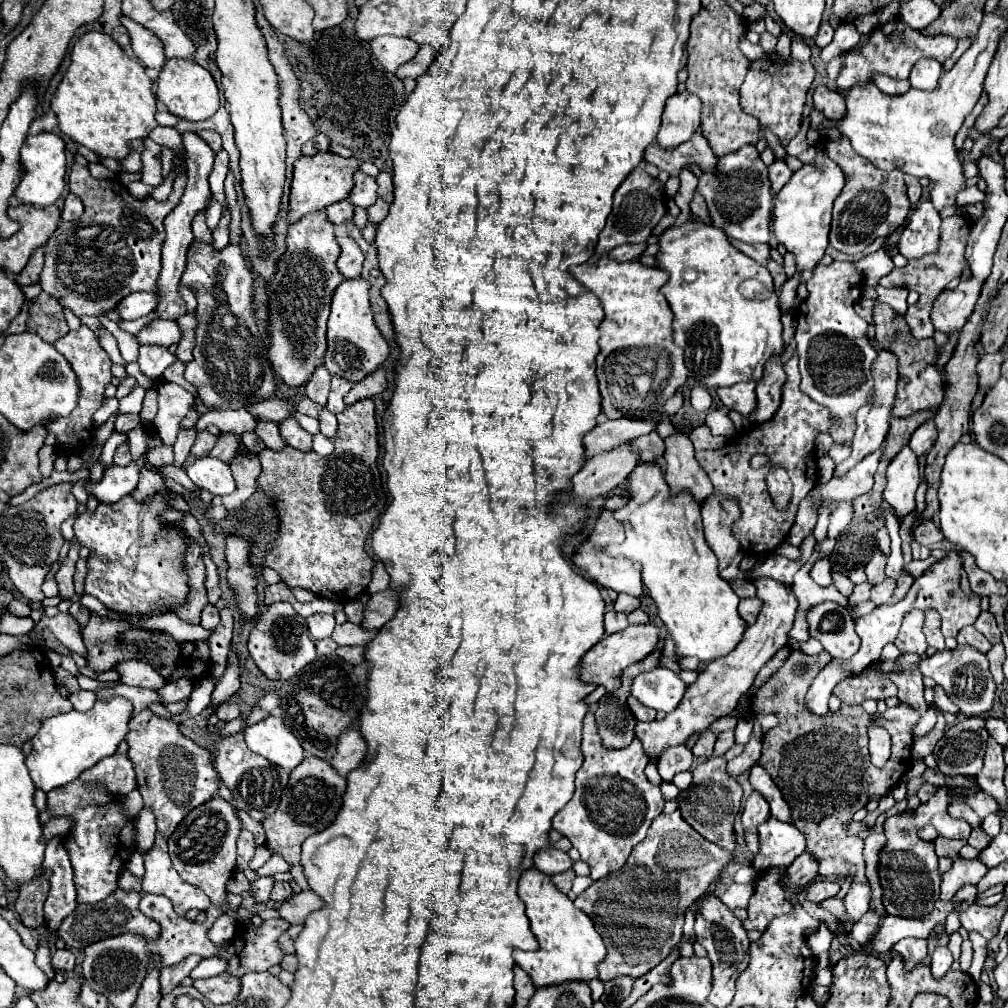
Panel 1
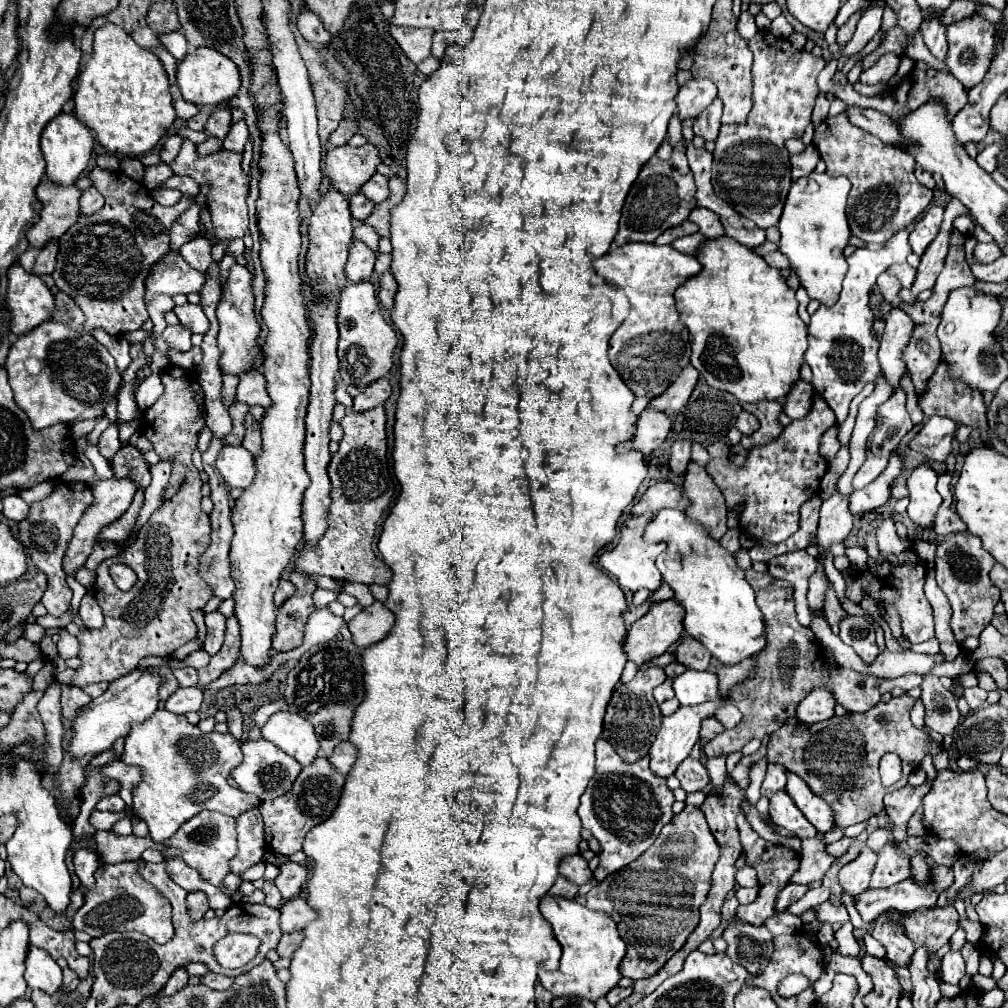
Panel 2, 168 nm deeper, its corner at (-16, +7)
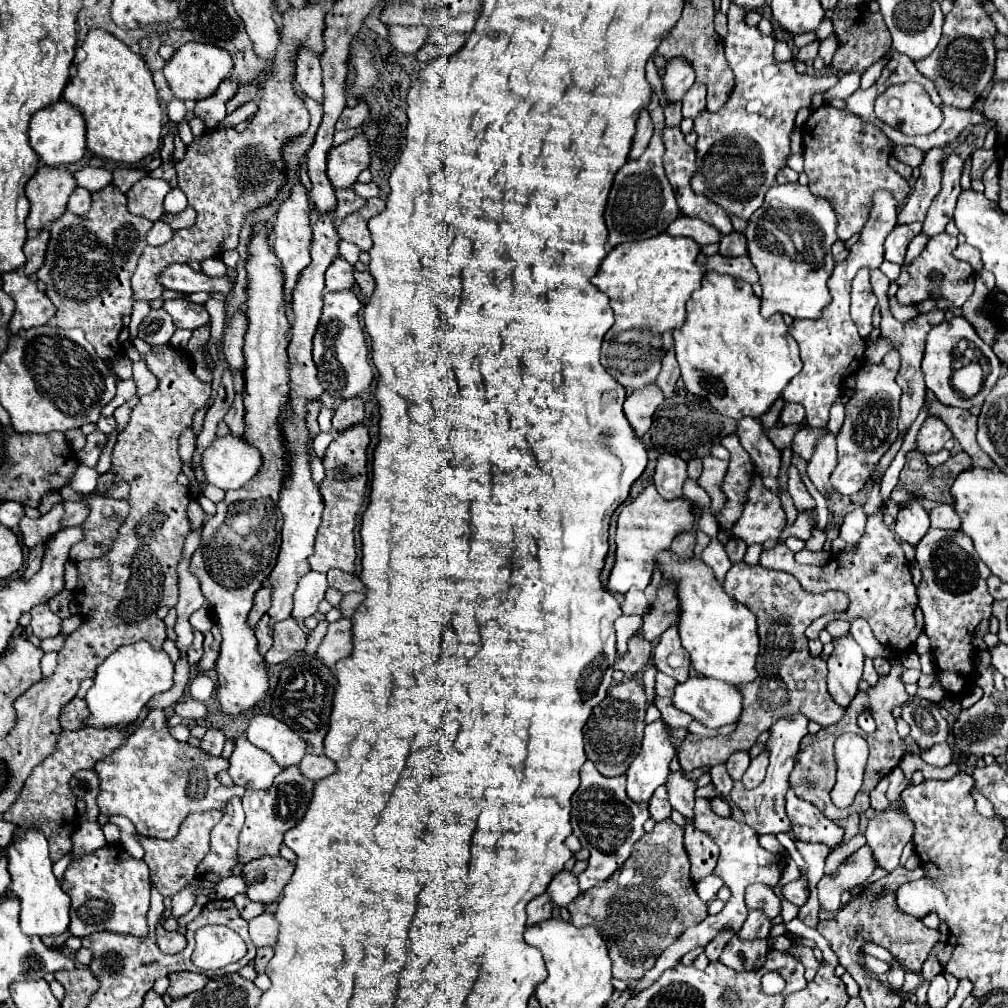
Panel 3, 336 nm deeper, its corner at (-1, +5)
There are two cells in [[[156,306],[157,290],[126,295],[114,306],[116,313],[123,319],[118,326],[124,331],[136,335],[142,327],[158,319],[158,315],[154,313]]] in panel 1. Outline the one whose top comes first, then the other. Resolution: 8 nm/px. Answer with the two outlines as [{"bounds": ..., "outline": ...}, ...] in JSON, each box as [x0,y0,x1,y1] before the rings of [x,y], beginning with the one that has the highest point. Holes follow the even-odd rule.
[{"bounds":[114,290,157,320],"outline":[[[157,290],[126,295],[114,306],[114,310],[124,320],[136,320],[152,313],[156,306]]]},{"bounds":[118,311,158,335],"outline":[[[153,311],[152,313],[149,313],[148,315],[141,318],[139,317],[139,319],[136,320],[123,319],[120,323],[118,323],[118,326],[124,331],[131,333],[132,335],[136,335],[136,333],[140,331],[142,327],[145,327],[148,325],[148,323],[152,323],[152,321],[157,320],[157,317],[158,315],[156,315],[156,313]]]}]

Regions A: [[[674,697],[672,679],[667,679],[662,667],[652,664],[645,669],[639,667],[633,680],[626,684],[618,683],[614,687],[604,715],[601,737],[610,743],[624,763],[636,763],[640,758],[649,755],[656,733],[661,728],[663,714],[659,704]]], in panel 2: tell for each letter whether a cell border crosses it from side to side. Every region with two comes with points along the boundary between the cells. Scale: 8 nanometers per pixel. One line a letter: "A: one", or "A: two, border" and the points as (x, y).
A: two, border (666, 678), (652, 691), (658, 705)

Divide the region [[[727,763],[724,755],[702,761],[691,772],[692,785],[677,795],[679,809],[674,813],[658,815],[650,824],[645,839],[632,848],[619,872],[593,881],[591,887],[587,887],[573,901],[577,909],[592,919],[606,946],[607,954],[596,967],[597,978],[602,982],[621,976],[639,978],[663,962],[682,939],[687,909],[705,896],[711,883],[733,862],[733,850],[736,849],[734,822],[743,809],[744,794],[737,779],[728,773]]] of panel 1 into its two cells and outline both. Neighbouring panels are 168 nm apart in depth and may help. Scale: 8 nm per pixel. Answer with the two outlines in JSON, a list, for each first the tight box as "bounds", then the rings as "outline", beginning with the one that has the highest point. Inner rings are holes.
[{"bounds":[678,756,743,850],"outline":[[[713,756],[702,761],[692,773],[692,785],[678,796],[680,814],[699,835],[716,846],[735,850],[736,833],[734,822],[743,809],[743,791],[737,779],[727,771],[726,757]]]},{"bounds":[573,809,733,982],"outline":[[[679,809],[674,813],[658,815],[650,824],[645,839],[632,848],[627,862],[619,872],[593,881],[591,887],[587,887],[573,901],[577,909],[592,919],[607,949],[604,960],[597,964],[597,978],[602,982],[621,976],[639,978],[663,962],[682,939],[687,909],[705,896],[708,887],[723,874],[733,858],[733,850],[716,846],[704,839],[684,821]]]}]

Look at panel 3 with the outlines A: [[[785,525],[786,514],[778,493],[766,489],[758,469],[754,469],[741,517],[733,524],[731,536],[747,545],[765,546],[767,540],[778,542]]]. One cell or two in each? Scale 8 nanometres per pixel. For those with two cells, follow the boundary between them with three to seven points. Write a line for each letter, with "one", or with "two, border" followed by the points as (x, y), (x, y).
A: one

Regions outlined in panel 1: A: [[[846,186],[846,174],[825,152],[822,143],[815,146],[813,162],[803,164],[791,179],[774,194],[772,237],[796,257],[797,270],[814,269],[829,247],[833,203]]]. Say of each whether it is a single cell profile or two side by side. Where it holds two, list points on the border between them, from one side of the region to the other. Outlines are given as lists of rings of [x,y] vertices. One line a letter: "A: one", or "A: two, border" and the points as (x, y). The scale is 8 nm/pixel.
A: one

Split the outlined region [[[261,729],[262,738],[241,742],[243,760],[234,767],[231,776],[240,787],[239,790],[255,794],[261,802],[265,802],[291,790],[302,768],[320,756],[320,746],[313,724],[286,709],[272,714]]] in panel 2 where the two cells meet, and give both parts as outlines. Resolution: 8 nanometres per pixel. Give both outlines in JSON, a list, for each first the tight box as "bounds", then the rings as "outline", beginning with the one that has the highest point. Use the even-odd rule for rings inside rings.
[{"bounds":[261,709,320,767],"outline":[[[286,709],[272,714],[261,731],[264,740],[272,742],[302,767],[320,756],[320,746],[313,724]]]},{"bounds":[231,738,303,802],"outline":[[[264,738],[255,741],[242,741],[241,750],[243,760],[238,766],[234,767],[231,776],[240,787],[239,790],[255,794],[261,802],[276,799],[290,791],[294,780],[303,768],[292,756],[286,754],[284,750],[281,750],[272,742],[264,740]]]}]

